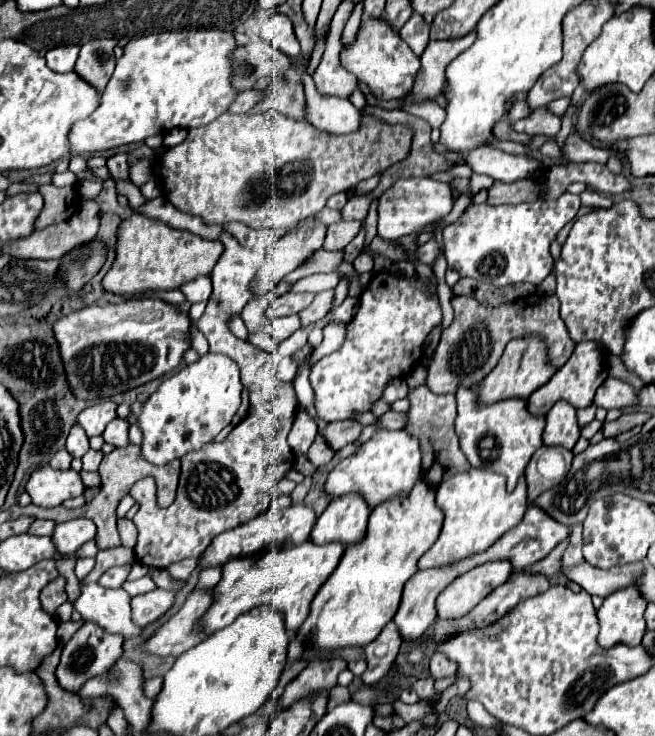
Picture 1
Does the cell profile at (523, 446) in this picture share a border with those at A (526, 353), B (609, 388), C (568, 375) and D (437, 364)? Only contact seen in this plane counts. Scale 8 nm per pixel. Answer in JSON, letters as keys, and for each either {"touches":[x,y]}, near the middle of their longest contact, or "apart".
{"A":{"touches":[493,403]},"B":"apart","C":{"touches":[530,412]},"D":{"touches":[463,386]}}

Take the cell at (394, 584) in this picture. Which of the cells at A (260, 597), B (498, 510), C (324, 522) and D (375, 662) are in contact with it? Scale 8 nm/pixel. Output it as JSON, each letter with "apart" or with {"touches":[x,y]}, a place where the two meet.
{"A":{"touches":[316,593]},"B":{"touches":[438,534]},"C":{"touches":[365,533]},"D":{"touches":[378,634]}}

